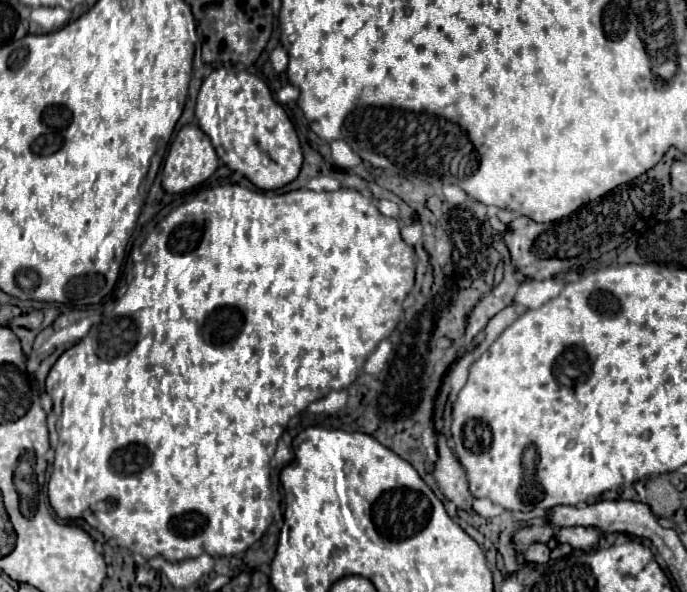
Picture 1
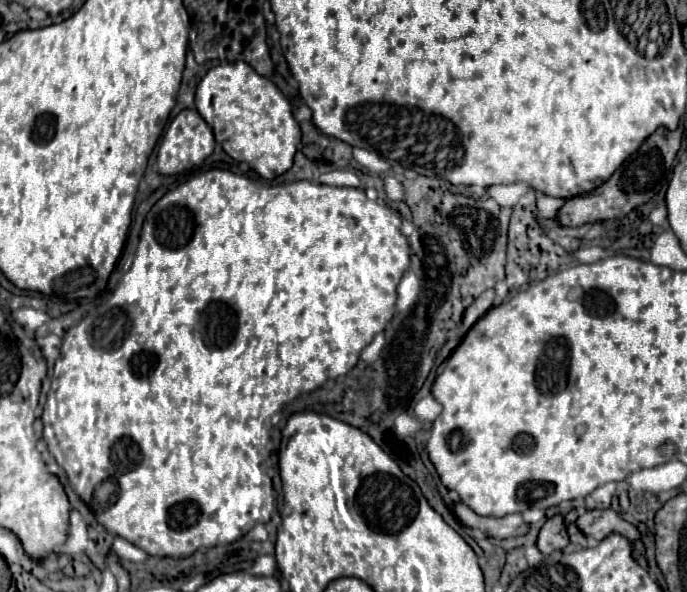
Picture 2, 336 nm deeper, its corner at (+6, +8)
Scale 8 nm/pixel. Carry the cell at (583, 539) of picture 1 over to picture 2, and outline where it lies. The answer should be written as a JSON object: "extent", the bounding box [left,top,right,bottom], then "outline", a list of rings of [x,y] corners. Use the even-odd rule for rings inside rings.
{"extent":[577,510,645,562],"outline":[[[589,510],[585,514],[579,514],[577,518],[577,528],[585,534],[585,536],[591,536],[595,540],[603,540],[607,534],[611,532],[617,532],[629,540],[635,542],[635,550],[633,550],[633,556],[637,558],[637,562],[643,562],[645,558],[639,554],[639,532],[633,524],[629,524],[627,520],[623,520],[615,510]]]}

